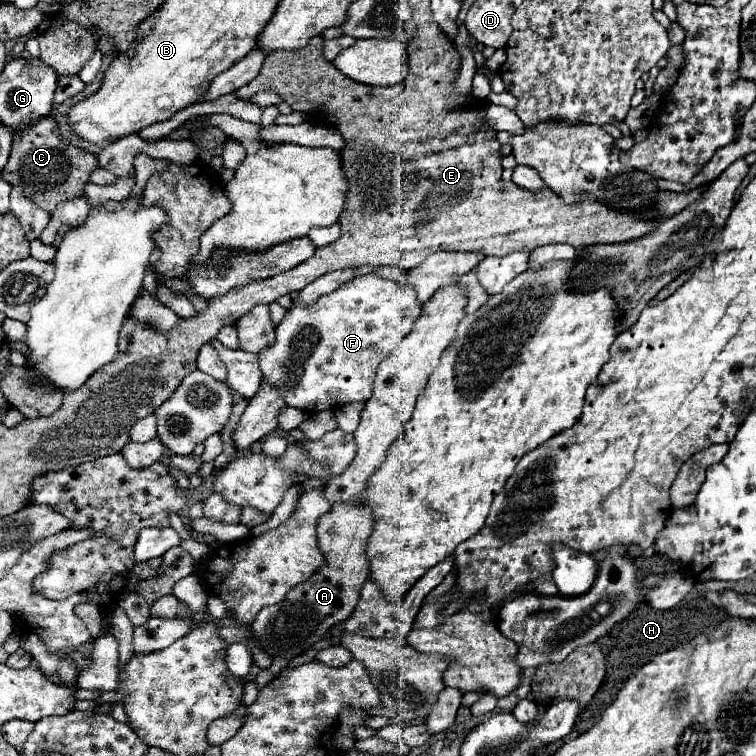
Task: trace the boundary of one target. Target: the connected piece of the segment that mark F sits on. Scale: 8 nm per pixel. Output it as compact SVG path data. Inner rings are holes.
M375 274L353 278L313 306L287 310L277 340L259 354L263 382L271 384L287 406L321 412L349 402L367 402L377 366L403 342L419 318L415 292Z

